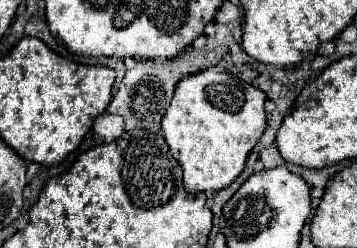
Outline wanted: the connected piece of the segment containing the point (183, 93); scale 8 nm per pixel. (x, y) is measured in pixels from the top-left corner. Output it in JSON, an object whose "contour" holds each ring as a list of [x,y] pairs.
{"contour":[[[216,68],[188,74],[176,84],[174,98],[162,118],[162,132],[170,146],[172,156],[178,160],[178,164],[184,170],[184,188],[188,192],[192,194],[208,192],[208,190],[216,192],[230,186],[238,178],[238,174],[246,164],[246,156],[250,154],[250,150],[256,146],[256,142],[266,130],[264,102],[266,102],[266,94],[262,90],[254,86],[248,88],[242,80]]]}

